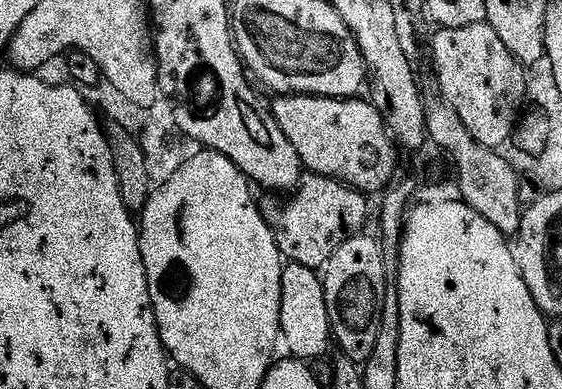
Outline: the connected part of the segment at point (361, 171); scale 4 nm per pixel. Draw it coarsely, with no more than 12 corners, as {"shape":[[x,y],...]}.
{"shape":[[363,97],[269,106],[310,174],[392,186],[397,144]]}

